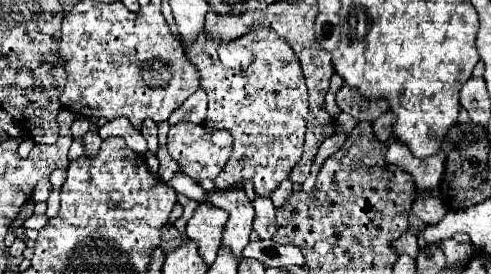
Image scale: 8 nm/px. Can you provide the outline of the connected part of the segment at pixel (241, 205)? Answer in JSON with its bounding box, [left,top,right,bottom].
[208,188,254,258]

